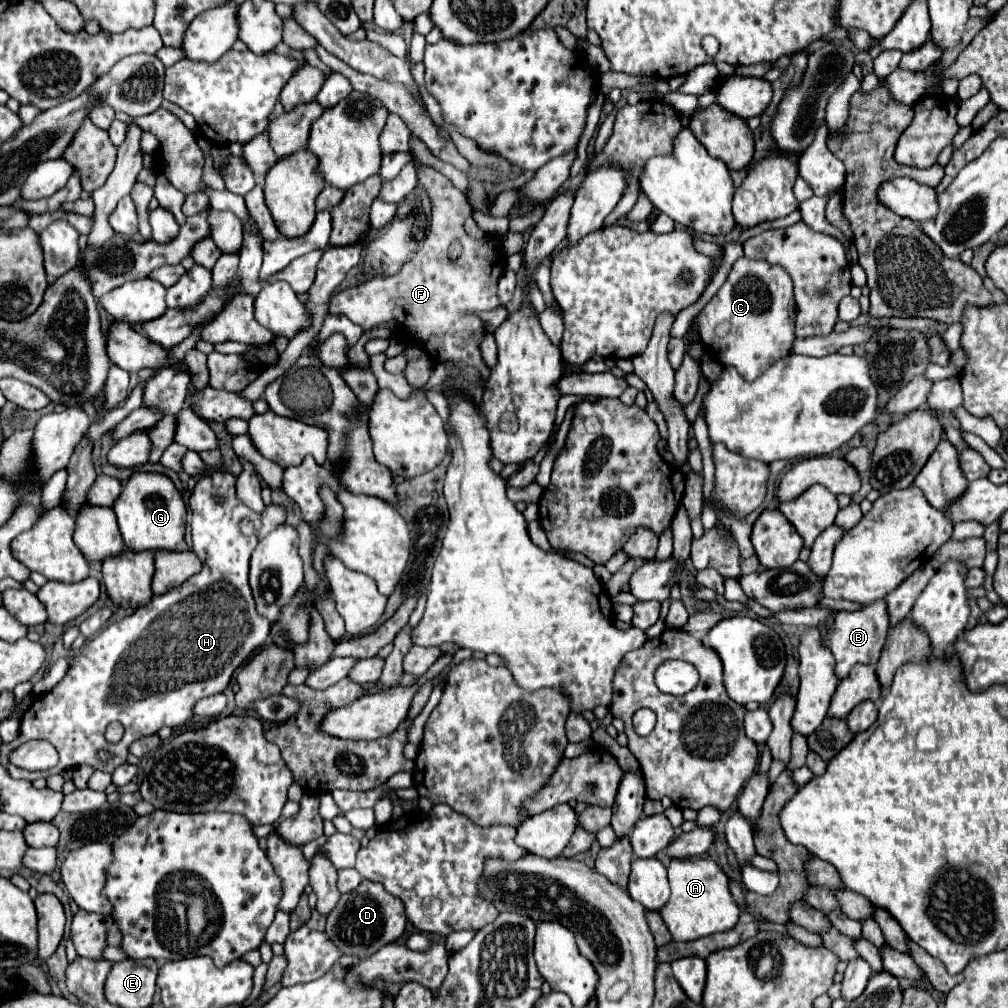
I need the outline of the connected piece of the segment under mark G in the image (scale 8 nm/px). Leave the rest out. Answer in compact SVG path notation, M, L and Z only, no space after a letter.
M134 471L124 491L116 499L112 511L116 513L120 533L128 549L134 549L134 551L176 549L178 543L184 539L186 505L182 501L180 491L174 487L172 479L162 473Z

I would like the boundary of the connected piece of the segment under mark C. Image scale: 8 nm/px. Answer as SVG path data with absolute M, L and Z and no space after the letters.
M746 257L734 263L726 283L718 289L712 301L696 317L700 341L708 347L710 355L716 357L716 361L722 367L736 367L746 381L754 381L768 367L772 367L772 363L792 353L792 341L796 339L794 321L796 321L796 301L792 293L790 275L778 265L770 265L766 261L752 261Z

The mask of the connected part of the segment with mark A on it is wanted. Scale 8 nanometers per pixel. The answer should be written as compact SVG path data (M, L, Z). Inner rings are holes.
M672 859L668 865L668 881L670 881L670 899L668 903L660 909L660 915L672 935L672 941L692 941L700 939L718 931L728 931L738 923L740 907L730 893L730 879L728 875L712 861L712 859L694 859L694 861L684 861L684 859Z

